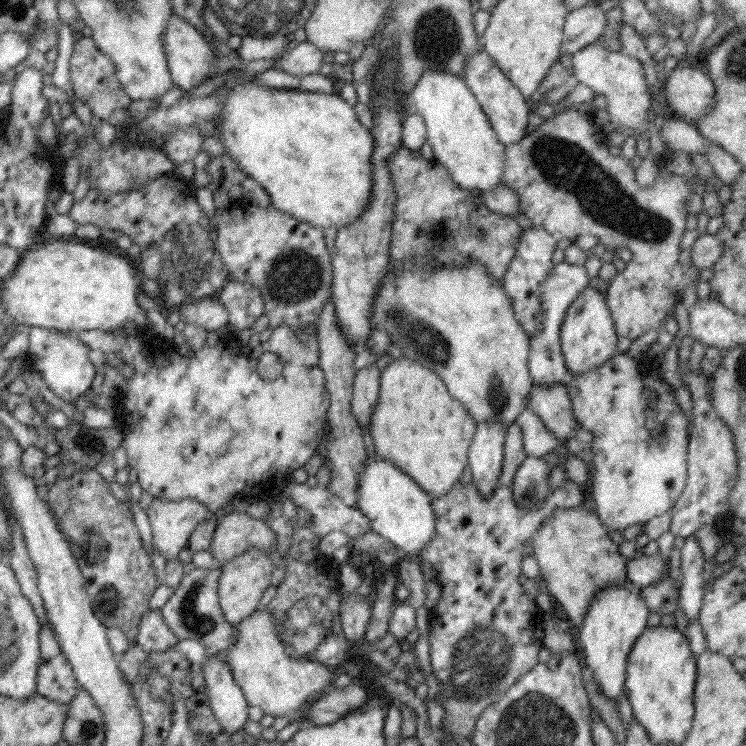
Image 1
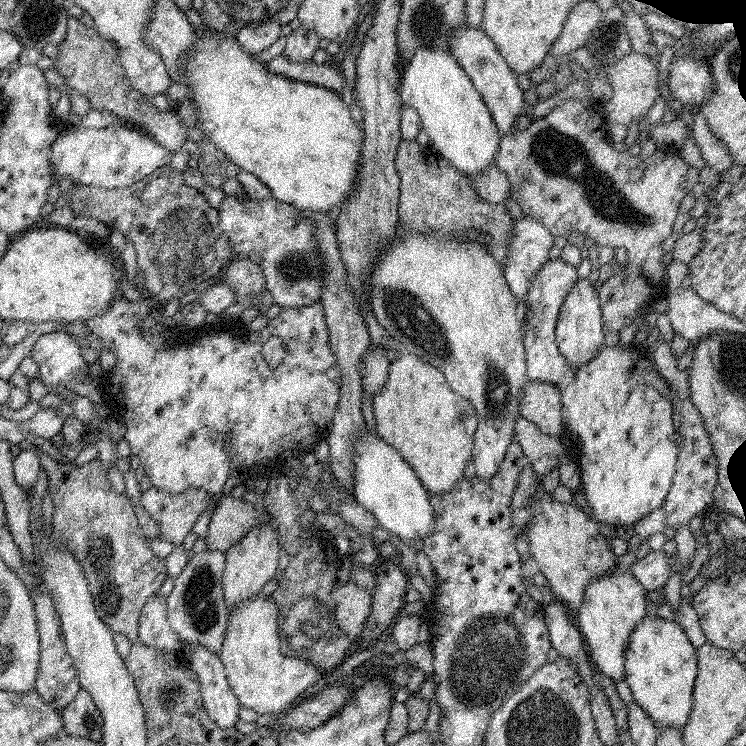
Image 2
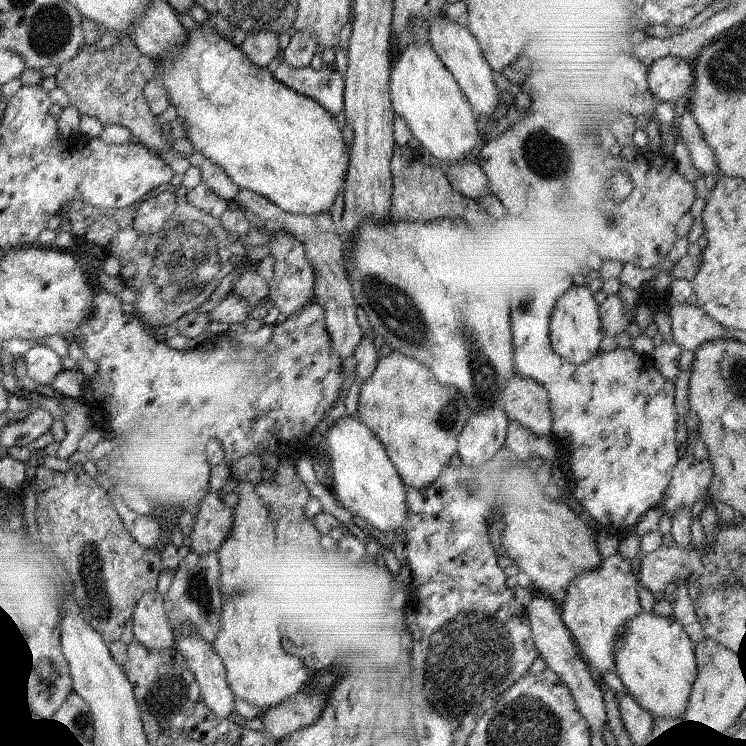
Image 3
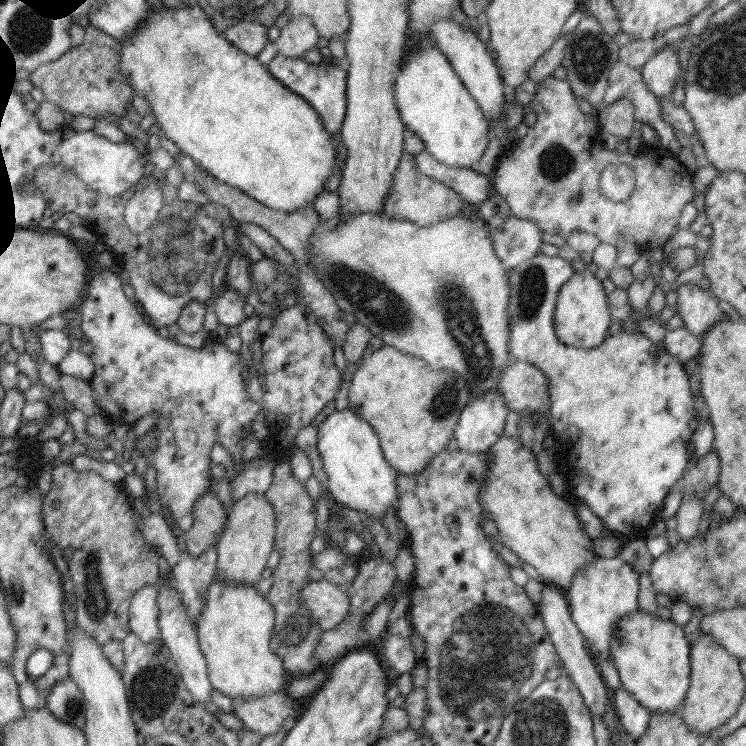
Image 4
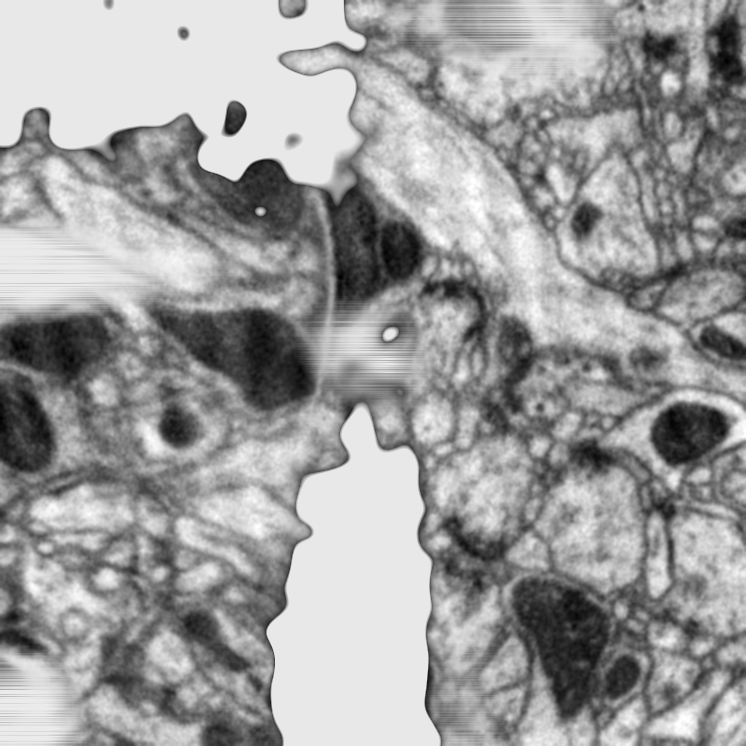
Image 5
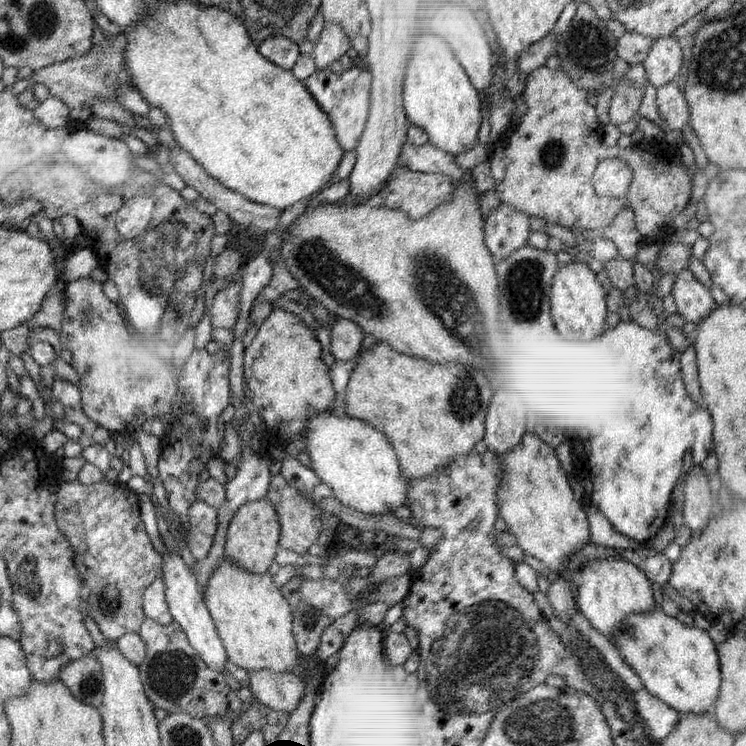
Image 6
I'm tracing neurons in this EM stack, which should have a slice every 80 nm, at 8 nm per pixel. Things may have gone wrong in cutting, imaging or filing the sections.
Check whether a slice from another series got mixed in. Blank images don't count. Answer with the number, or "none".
5

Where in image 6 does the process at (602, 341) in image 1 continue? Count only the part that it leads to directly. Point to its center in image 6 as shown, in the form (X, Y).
(579, 303)

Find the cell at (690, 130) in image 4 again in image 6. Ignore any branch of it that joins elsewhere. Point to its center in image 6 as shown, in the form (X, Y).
(673, 106)

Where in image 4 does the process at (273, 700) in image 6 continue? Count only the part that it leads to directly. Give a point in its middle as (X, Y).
(265, 716)

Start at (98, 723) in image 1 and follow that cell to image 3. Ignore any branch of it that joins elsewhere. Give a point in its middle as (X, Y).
(75, 718)

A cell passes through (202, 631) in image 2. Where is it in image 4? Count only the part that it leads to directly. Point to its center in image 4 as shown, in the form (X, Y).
(192, 578)

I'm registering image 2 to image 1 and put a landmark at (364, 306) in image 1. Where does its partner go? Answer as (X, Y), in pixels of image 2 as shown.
(375, 300)

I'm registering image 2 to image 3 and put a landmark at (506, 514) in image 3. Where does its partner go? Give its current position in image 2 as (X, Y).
(519, 512)

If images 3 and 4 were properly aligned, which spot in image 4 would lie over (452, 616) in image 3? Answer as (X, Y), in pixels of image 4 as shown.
(468, 613)

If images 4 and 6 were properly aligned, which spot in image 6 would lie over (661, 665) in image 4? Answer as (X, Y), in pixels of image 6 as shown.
(691, 675)

